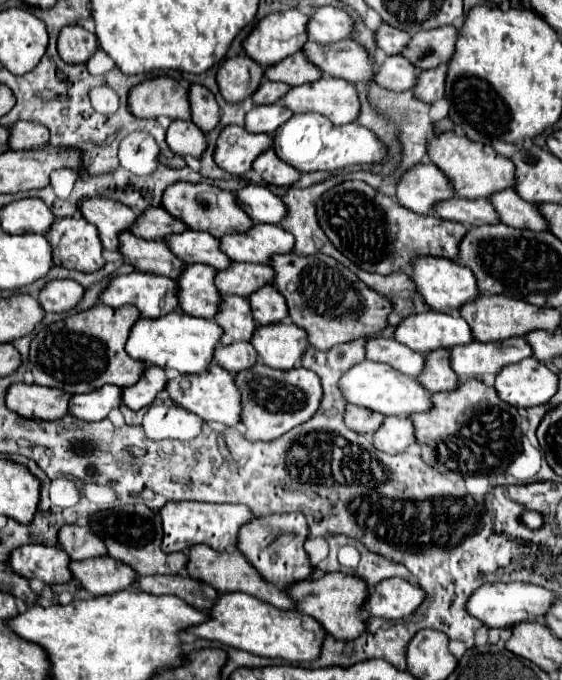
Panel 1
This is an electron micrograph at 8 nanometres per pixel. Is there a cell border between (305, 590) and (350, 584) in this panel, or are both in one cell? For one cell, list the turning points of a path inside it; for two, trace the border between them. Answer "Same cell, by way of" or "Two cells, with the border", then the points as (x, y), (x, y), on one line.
Same cell, by way of (306, 589)

